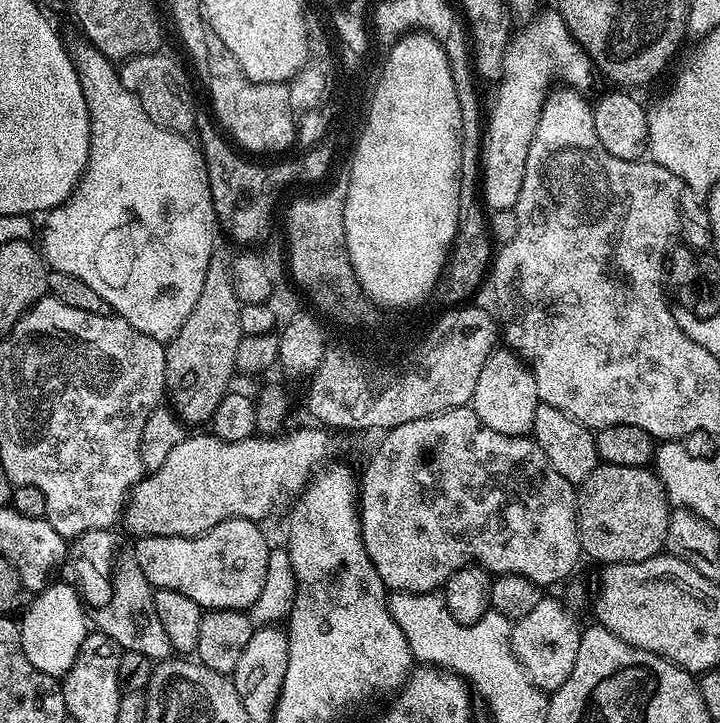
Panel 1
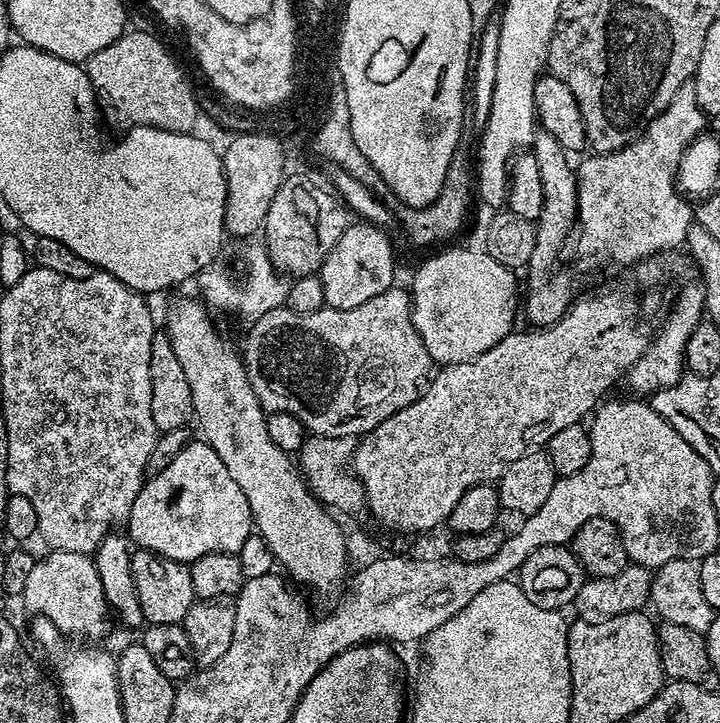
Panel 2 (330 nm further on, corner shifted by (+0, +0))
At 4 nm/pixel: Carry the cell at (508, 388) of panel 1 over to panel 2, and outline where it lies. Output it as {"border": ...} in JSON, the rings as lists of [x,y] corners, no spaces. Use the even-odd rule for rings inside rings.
{"border":[[[452,248],[449,252],[440,252],[417,270],[410,287],[412,321],[433,362],[443,366],[477,360],[513,332],[516,312],[518,316],[516,276],[513,269],[495,261],[484,250],[475,252],[472,248]]]}

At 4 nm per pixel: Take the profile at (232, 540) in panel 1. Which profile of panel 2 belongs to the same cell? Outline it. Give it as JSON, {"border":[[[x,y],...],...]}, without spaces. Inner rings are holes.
{"border":[[[203,439],[185,443],[182,450],[162,470],[162,474],[148,476],[140,488],[138,498],[134,498],[134,506],[130,506],[130,514],[126,521],[126,536],[137,549],[153,552],[179,564],[190,565],[193,560],[203,555],[227,552],[239,554],[242,542],[253,535],[254,525],[250,502],[246,502],[246,494],[238,487],[238,482],[230,478],[230,470],[226,470],[222,458]]]}

